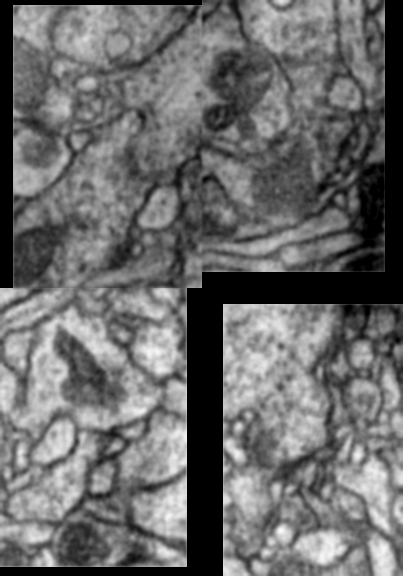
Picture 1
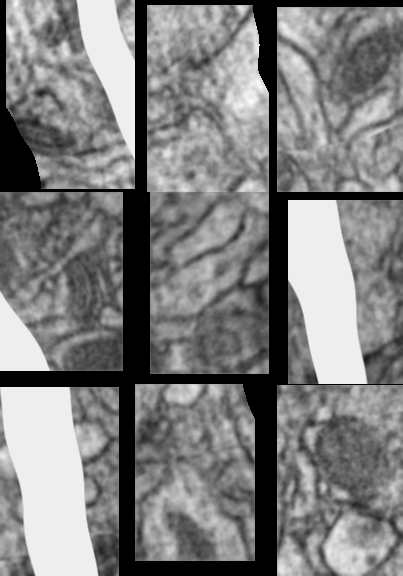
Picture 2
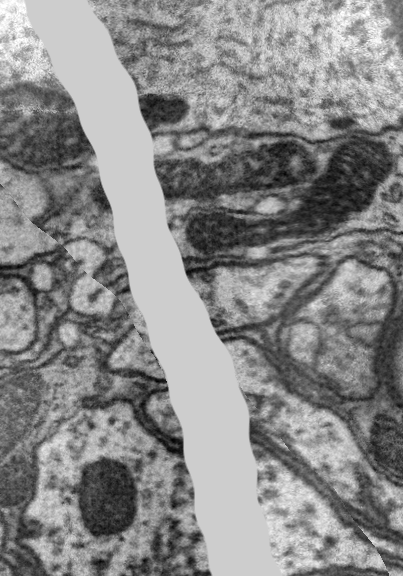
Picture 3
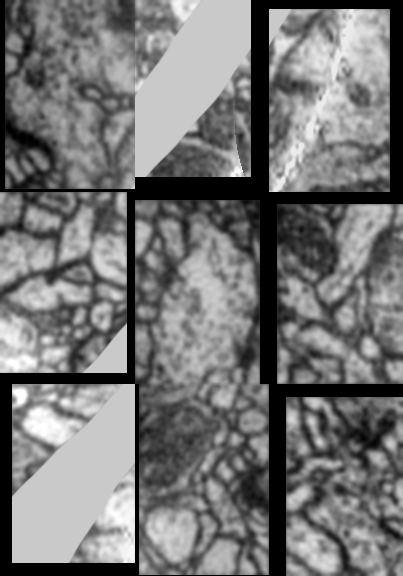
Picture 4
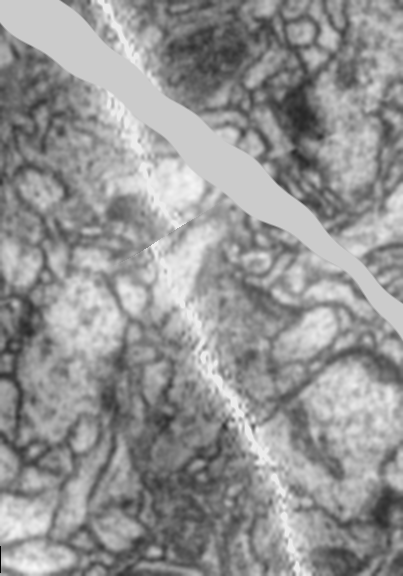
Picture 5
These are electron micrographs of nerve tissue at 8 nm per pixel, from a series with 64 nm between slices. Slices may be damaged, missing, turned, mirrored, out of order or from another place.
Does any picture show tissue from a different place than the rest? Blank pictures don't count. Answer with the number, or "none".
3

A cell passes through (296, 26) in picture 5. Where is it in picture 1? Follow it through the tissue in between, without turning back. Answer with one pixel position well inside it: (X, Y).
(360, 355)

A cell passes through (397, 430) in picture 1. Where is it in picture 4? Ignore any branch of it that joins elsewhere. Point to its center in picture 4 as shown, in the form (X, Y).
(208, 526)

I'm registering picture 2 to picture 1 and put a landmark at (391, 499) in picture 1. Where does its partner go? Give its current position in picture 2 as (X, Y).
(304, 12)

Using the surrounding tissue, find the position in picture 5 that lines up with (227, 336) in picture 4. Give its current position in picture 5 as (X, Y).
(93, 386)

